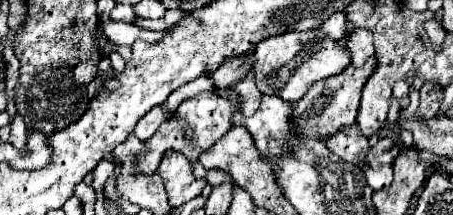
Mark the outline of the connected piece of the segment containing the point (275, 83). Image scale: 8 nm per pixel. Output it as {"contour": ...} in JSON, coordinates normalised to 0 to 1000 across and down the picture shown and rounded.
{"contour":[[[706,140],[684,149],[636,149],[614,158],[609,177],[587,177],[565,223],[539,251],[543,270],[556,270],[556,344],[565,363],[565,400],[578,437],[618,447],[636,474],[658,474],[689,391],[720,372],[733,344],[746,344],[768,307],[768,233],[755,214],[742,214],[737,186],[715,177]]]}

